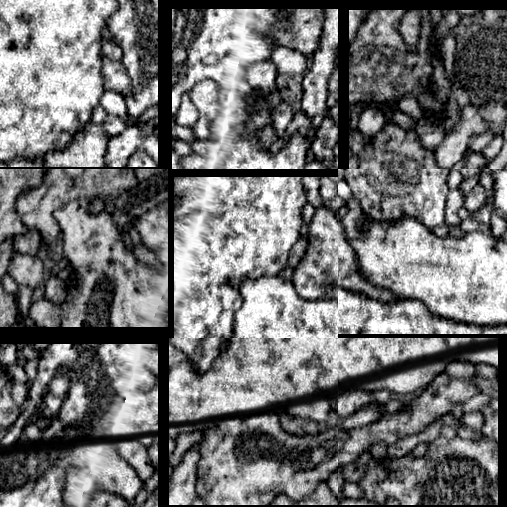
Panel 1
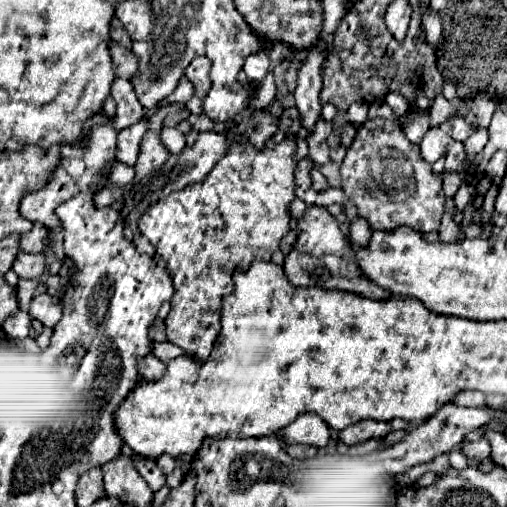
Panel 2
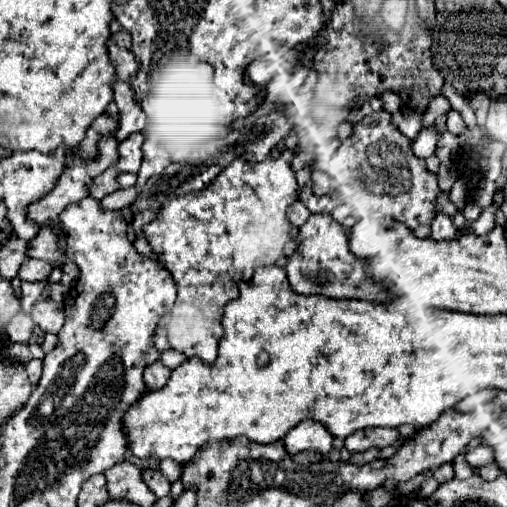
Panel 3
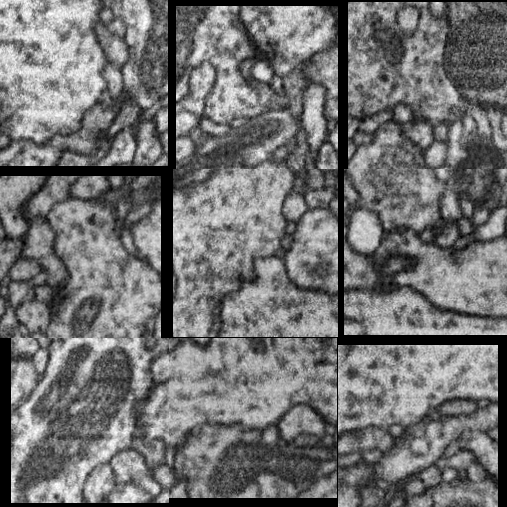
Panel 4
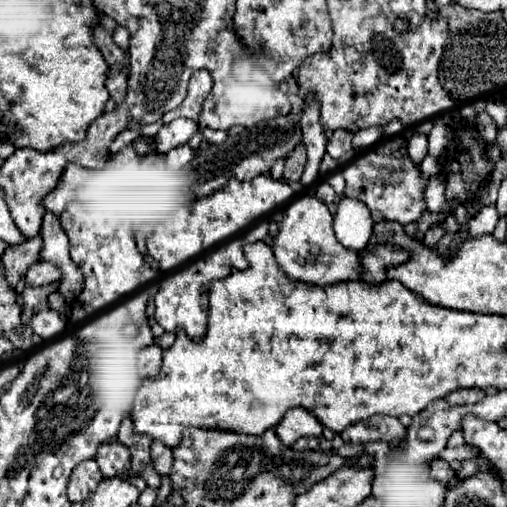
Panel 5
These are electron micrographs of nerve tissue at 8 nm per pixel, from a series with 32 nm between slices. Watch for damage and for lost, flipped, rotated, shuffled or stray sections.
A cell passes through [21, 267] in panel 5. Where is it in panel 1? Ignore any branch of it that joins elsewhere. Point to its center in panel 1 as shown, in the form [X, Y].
[0, 259]

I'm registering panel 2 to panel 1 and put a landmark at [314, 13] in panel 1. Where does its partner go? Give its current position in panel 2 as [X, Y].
[309, 6]

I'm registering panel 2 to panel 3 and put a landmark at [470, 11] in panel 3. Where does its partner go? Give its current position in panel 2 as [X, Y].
[474, 17]

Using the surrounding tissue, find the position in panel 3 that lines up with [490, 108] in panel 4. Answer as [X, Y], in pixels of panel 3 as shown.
[476, 101]

